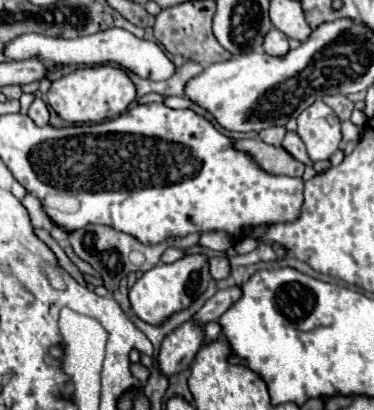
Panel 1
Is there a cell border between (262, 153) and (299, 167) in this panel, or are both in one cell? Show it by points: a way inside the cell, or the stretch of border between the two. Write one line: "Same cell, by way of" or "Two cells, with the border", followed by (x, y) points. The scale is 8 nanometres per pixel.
Same cell, by way of (282, 160)

